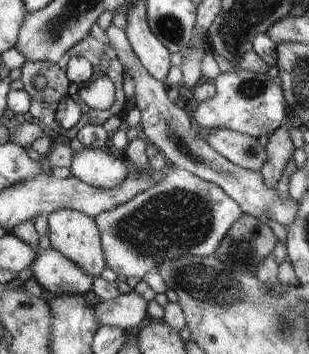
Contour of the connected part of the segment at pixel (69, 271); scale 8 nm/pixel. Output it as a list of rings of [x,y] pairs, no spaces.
[[[56,249],[38,250],[30,270],[47,296],[86,294],[93,287],[92,277]]]

